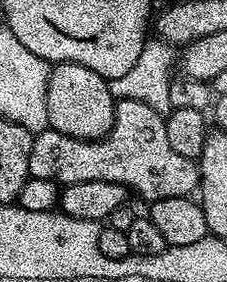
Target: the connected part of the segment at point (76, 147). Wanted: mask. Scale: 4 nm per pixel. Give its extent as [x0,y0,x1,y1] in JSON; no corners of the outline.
[30,100,201,202]

